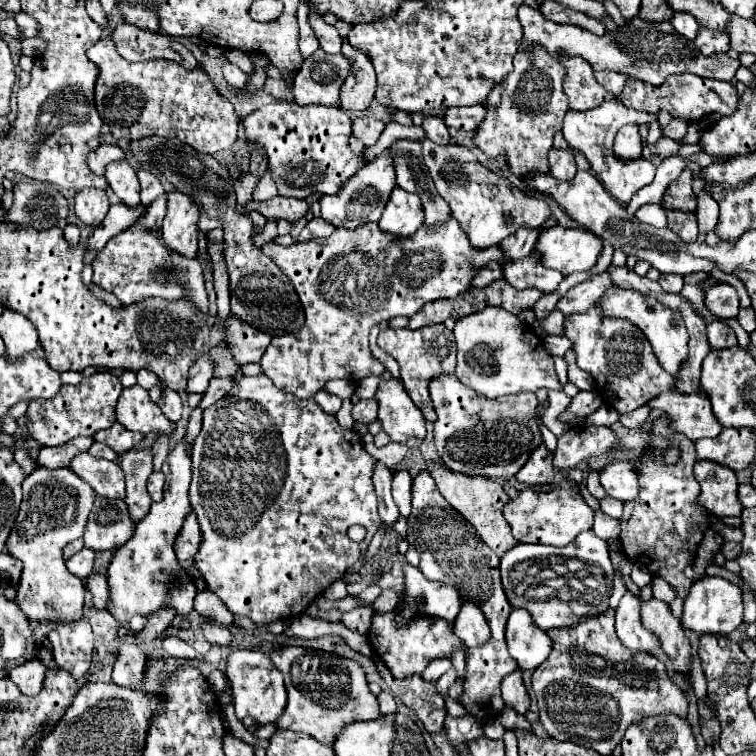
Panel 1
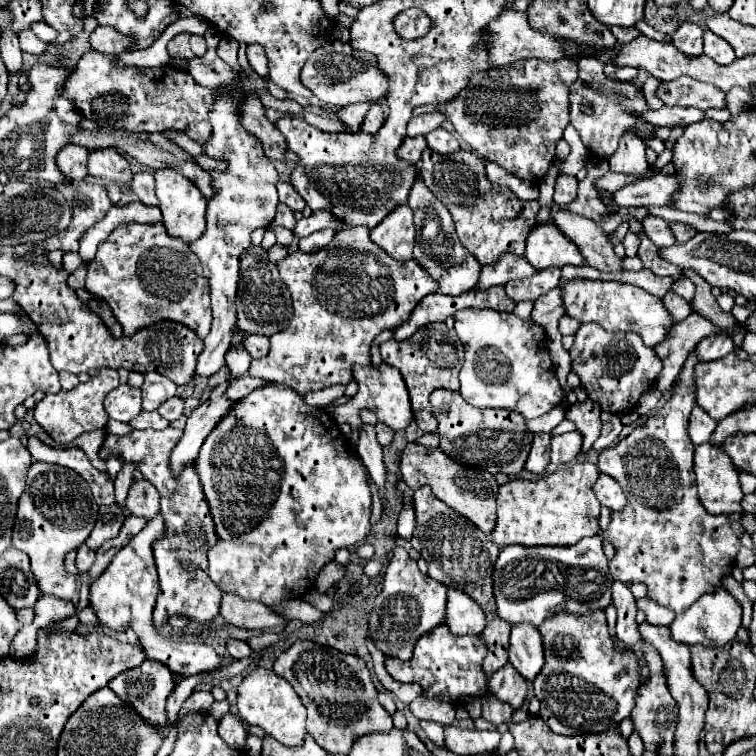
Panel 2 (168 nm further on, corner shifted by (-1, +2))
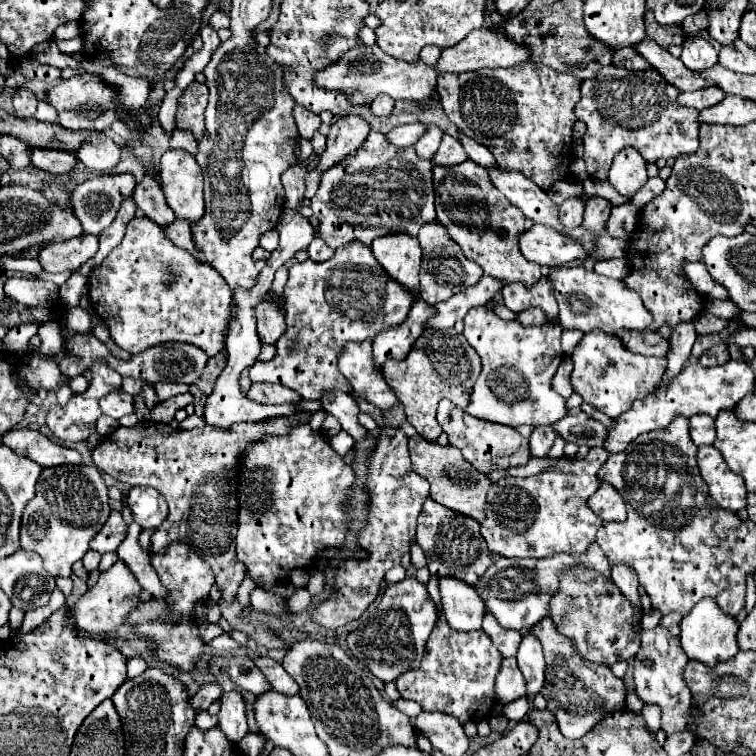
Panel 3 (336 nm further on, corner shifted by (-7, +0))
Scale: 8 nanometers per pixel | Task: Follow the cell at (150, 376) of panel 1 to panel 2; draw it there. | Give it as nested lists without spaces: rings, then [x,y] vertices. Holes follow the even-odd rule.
[[[158,372],[144,373],[146,380],[141,386],[142,410],[156,410],[164,400],[176,394],[176,384]]]

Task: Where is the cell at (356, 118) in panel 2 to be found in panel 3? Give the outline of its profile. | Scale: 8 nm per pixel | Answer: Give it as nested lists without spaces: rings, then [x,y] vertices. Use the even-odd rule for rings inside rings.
[[[348,114],[348,116],[342,116],[340,120],[336,120],[336,124],[332,124],[328,142],[326,142],[326,150],[324,150],[318,166],[314,168],[314,172],[310,172],[306,178],[306,192],[304,192],[306,198],[312,198],[314,192],[318,190],[320,172],[324,172],[326,168],[338,164],[348,154],[352,154],[366,140],[368,132],[370,132],[370,124],[366,120],[362,120],[360,116]]]

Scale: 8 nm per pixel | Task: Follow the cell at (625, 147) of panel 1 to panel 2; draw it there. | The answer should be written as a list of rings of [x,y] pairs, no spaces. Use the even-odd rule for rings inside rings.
[[[624,136],[614,156],[610,156],[608,166],[612,172],[622,172],[622,174],[640,178],[648,170],[644,152],[646,152],[646,146],[642,140],[638,140],[638,136]]]

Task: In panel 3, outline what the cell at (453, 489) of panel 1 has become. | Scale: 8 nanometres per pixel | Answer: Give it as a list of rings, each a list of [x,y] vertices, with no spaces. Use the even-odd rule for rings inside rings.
[[[412,436],[408,442],[410,448],[410,458],[412,458],[412,470],[416,470],[416,474],[420,474],[422,478],[426,478],[430,482],[430,498],[442,506],[448,506],[464,516],[474,518],[476,522],[484,522],[484,506],[486,506],[486,492],[492,486],[492,480],[474,470],[464,456],[460,454],[460,450],[456,450],[454,446],[440,446],[436,442],[428,442],[422,436]]]

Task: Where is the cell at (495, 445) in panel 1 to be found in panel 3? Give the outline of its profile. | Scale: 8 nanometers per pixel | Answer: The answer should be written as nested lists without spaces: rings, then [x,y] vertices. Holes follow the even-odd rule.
[[[440,400],[438,404],[438,422],[442,430],[448,434],[450,444],[456,446],[462,456],[480,472],[490,474],[494,470],[508,470],[514,466],[524,466],[530,460],[528,438],[520,436],[520,432],[512,426],[500,426],[492,422],[484,422],[480,418],[472,418],[468,412],[454,406],[450,400]]]

